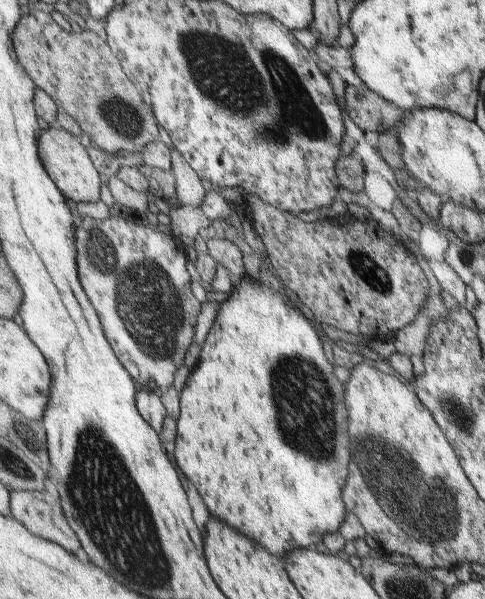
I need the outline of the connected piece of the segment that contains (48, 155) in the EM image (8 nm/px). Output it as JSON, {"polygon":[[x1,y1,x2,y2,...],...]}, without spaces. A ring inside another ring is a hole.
{"polygon":[[50,126,41,132,39,138,39,153,42,162,47,165,47,173,55,183,59,183,62,192,69,199,79,202,98,202,101,199,101,177,97,166,90,156,88,148,83,147,83,143,77,139,69,130,60,126]]}

